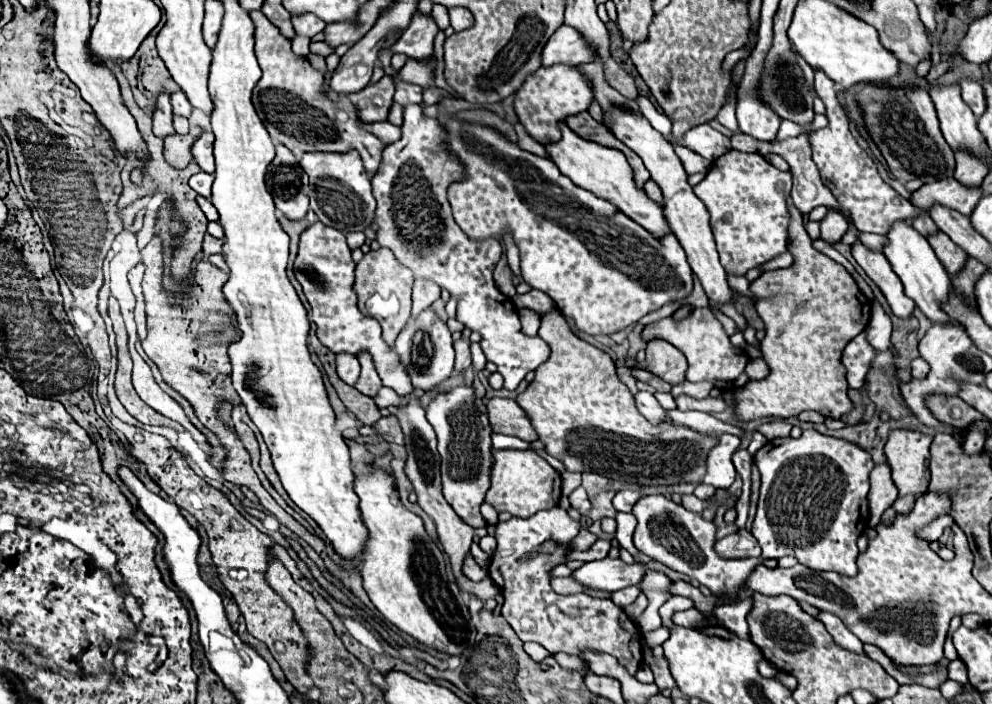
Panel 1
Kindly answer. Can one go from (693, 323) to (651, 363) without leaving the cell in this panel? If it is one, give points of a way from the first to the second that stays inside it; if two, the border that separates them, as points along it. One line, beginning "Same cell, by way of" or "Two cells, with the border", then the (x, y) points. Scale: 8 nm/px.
Two cells, with the border (644, 344), (660, 339), (679, 349), (687, 358), (686, 380)

